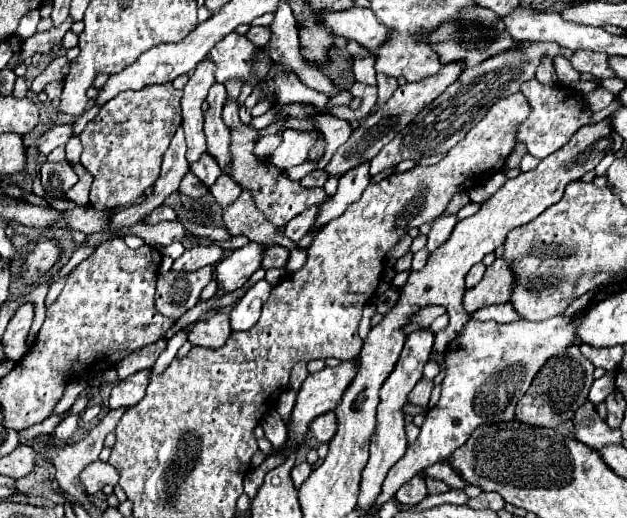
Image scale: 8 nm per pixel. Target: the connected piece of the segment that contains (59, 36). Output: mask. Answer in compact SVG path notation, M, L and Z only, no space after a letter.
M67 16L67 20L65 20L61 26L51 28L51 30L47 30L47 32L37 32L37 34L33 34L31 38L27 38L27 40L23 42L23 48L21 48L21 58L33 56L35 52L51 52L53 46L63 40L65 32L71 30L71 24L73 24L73 20L71 20L71 16Z

